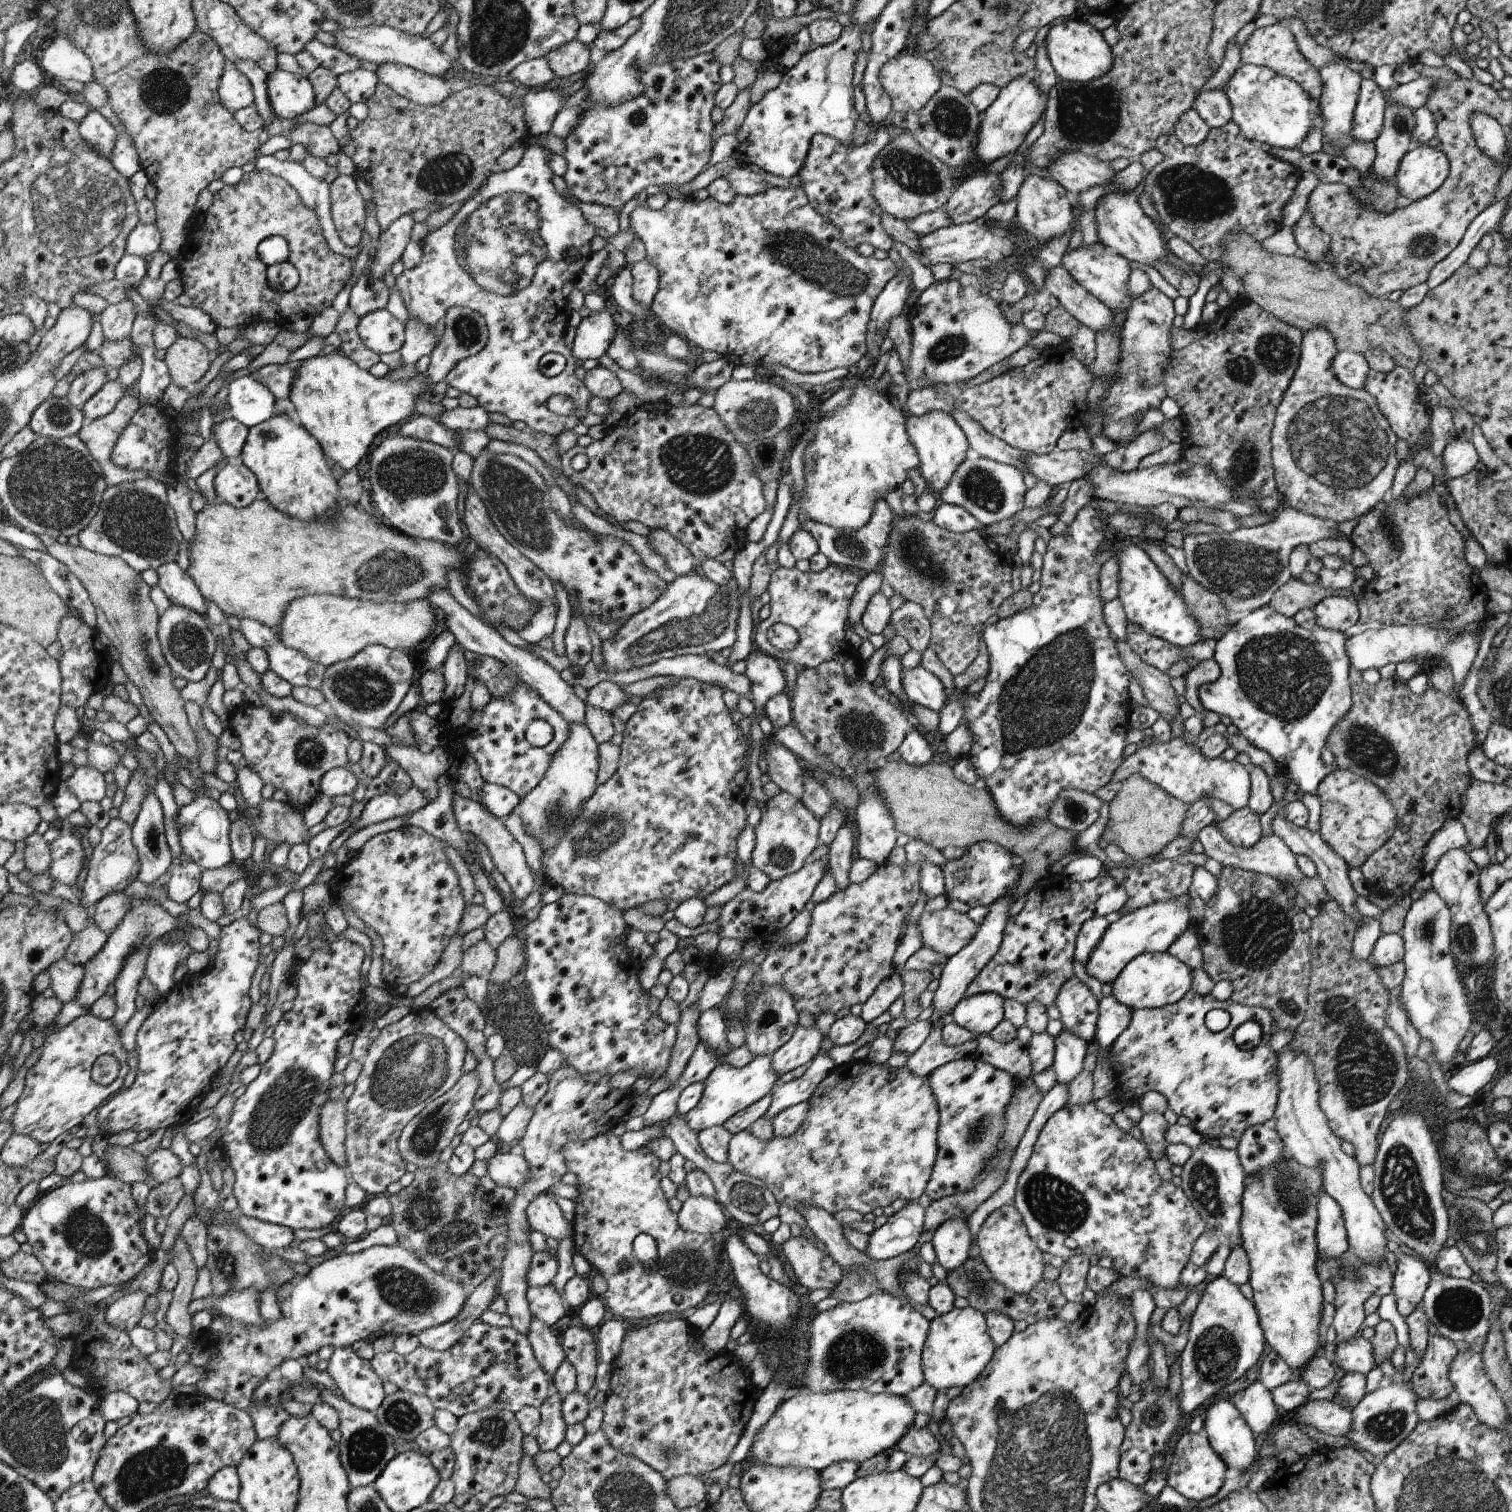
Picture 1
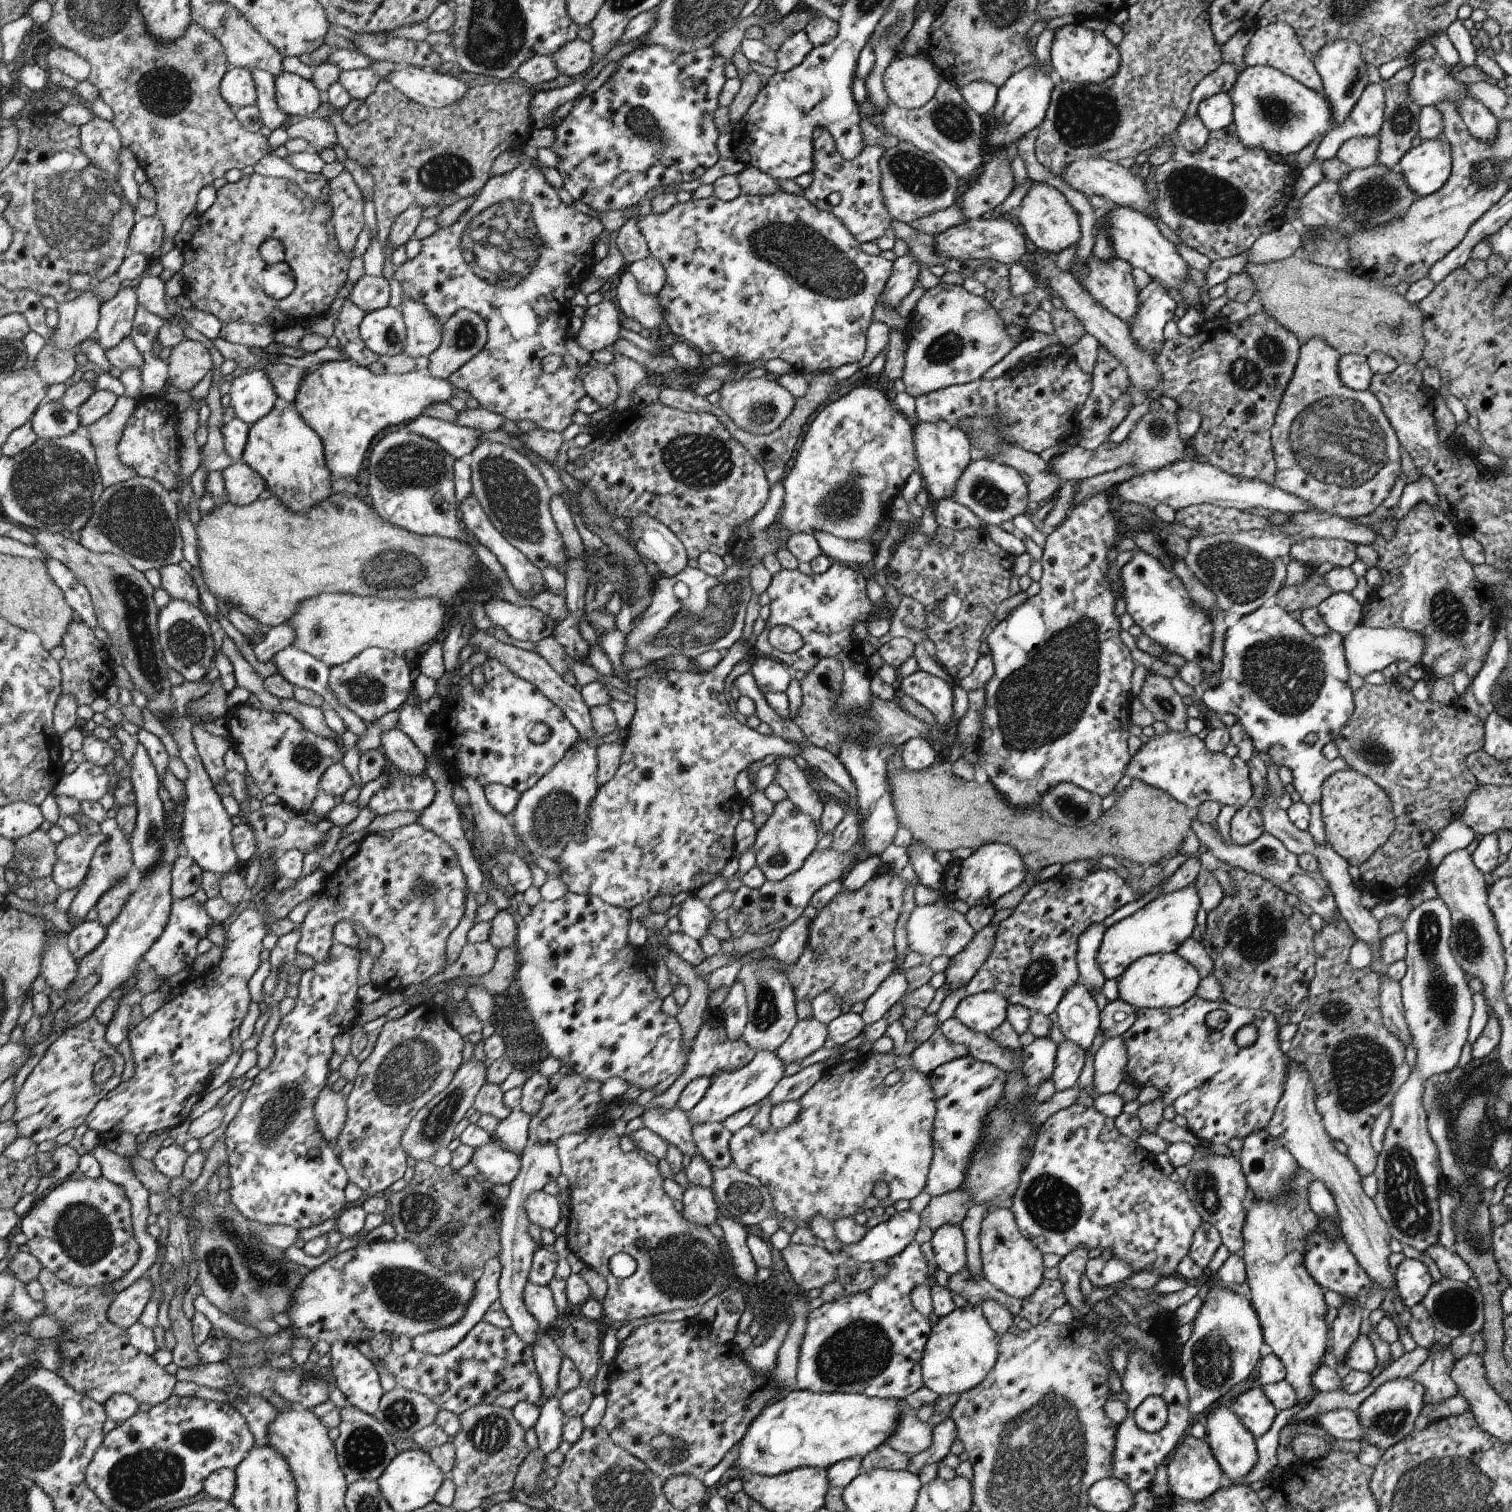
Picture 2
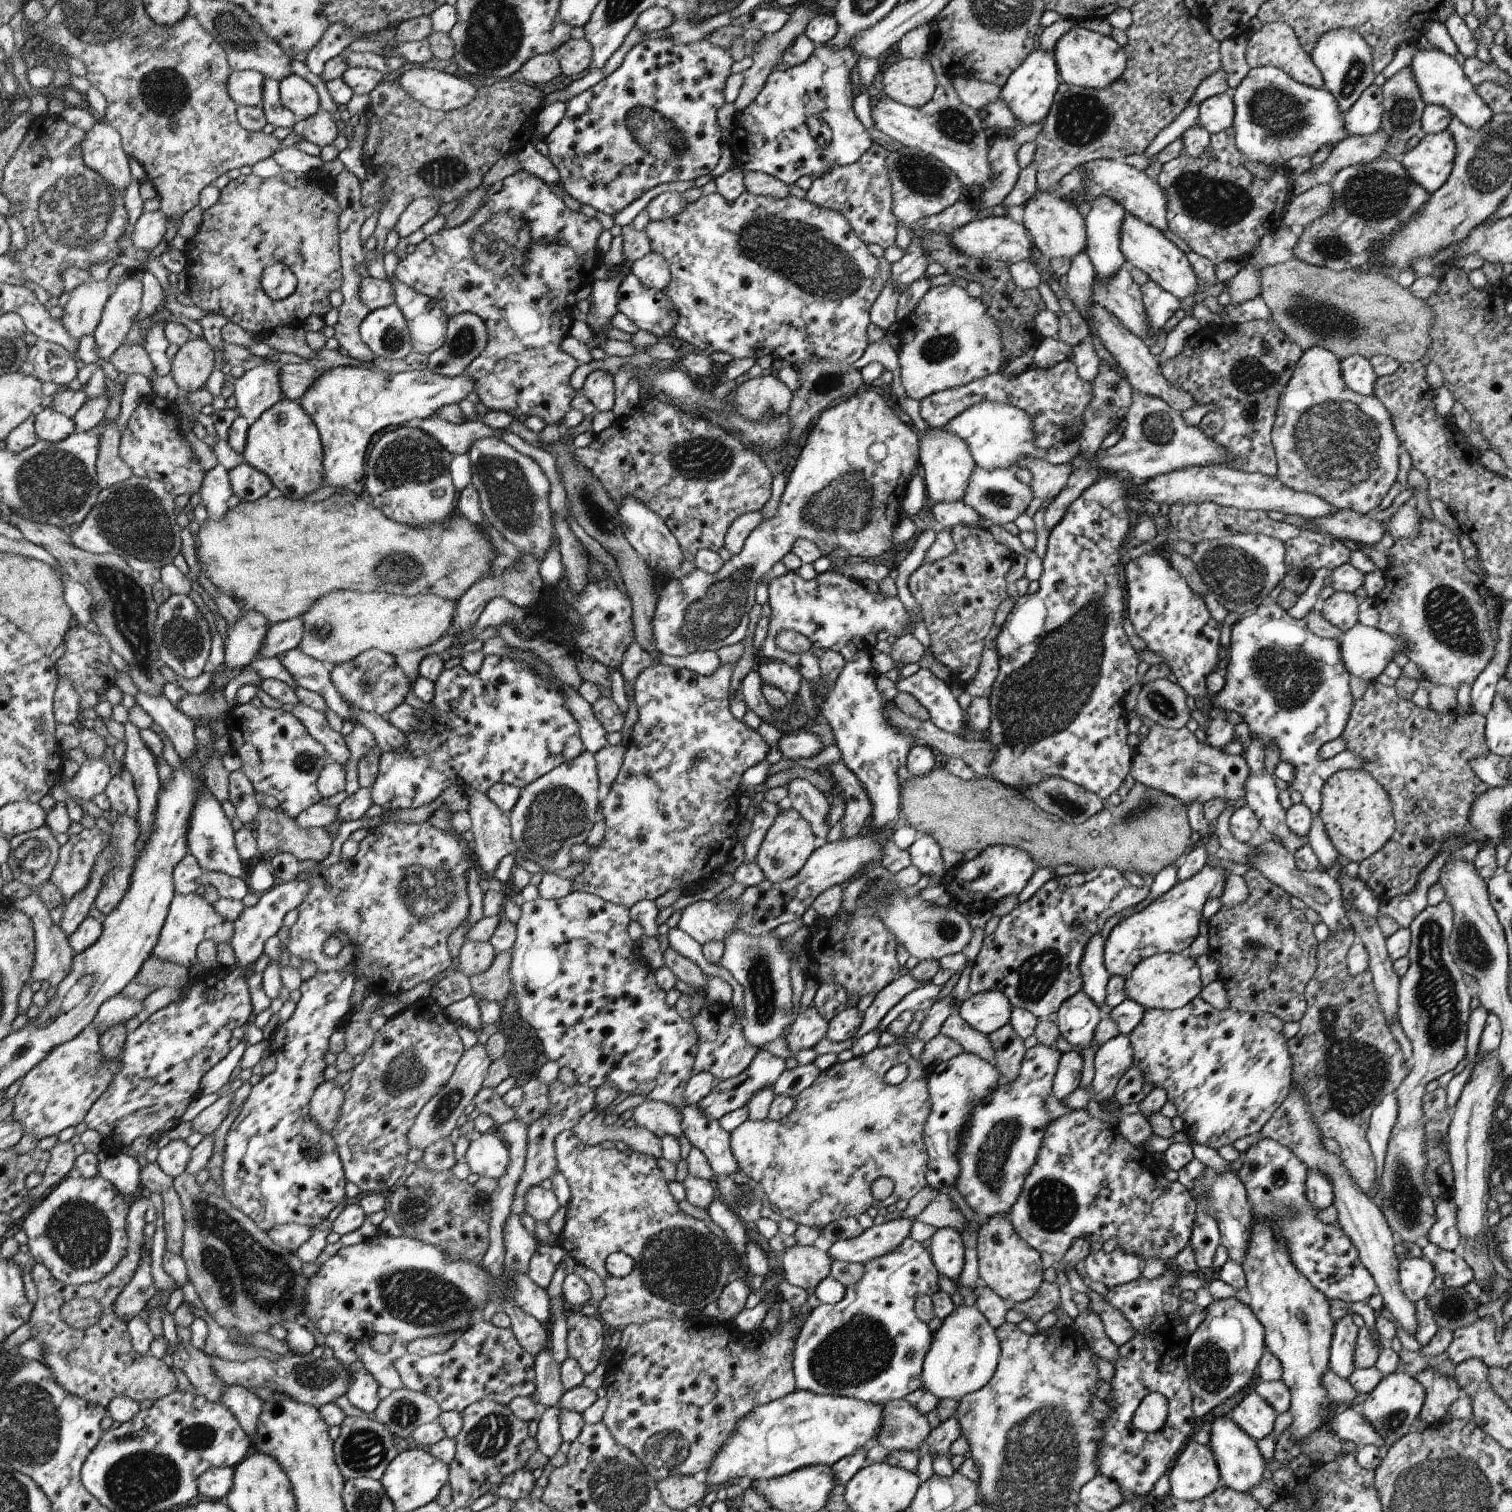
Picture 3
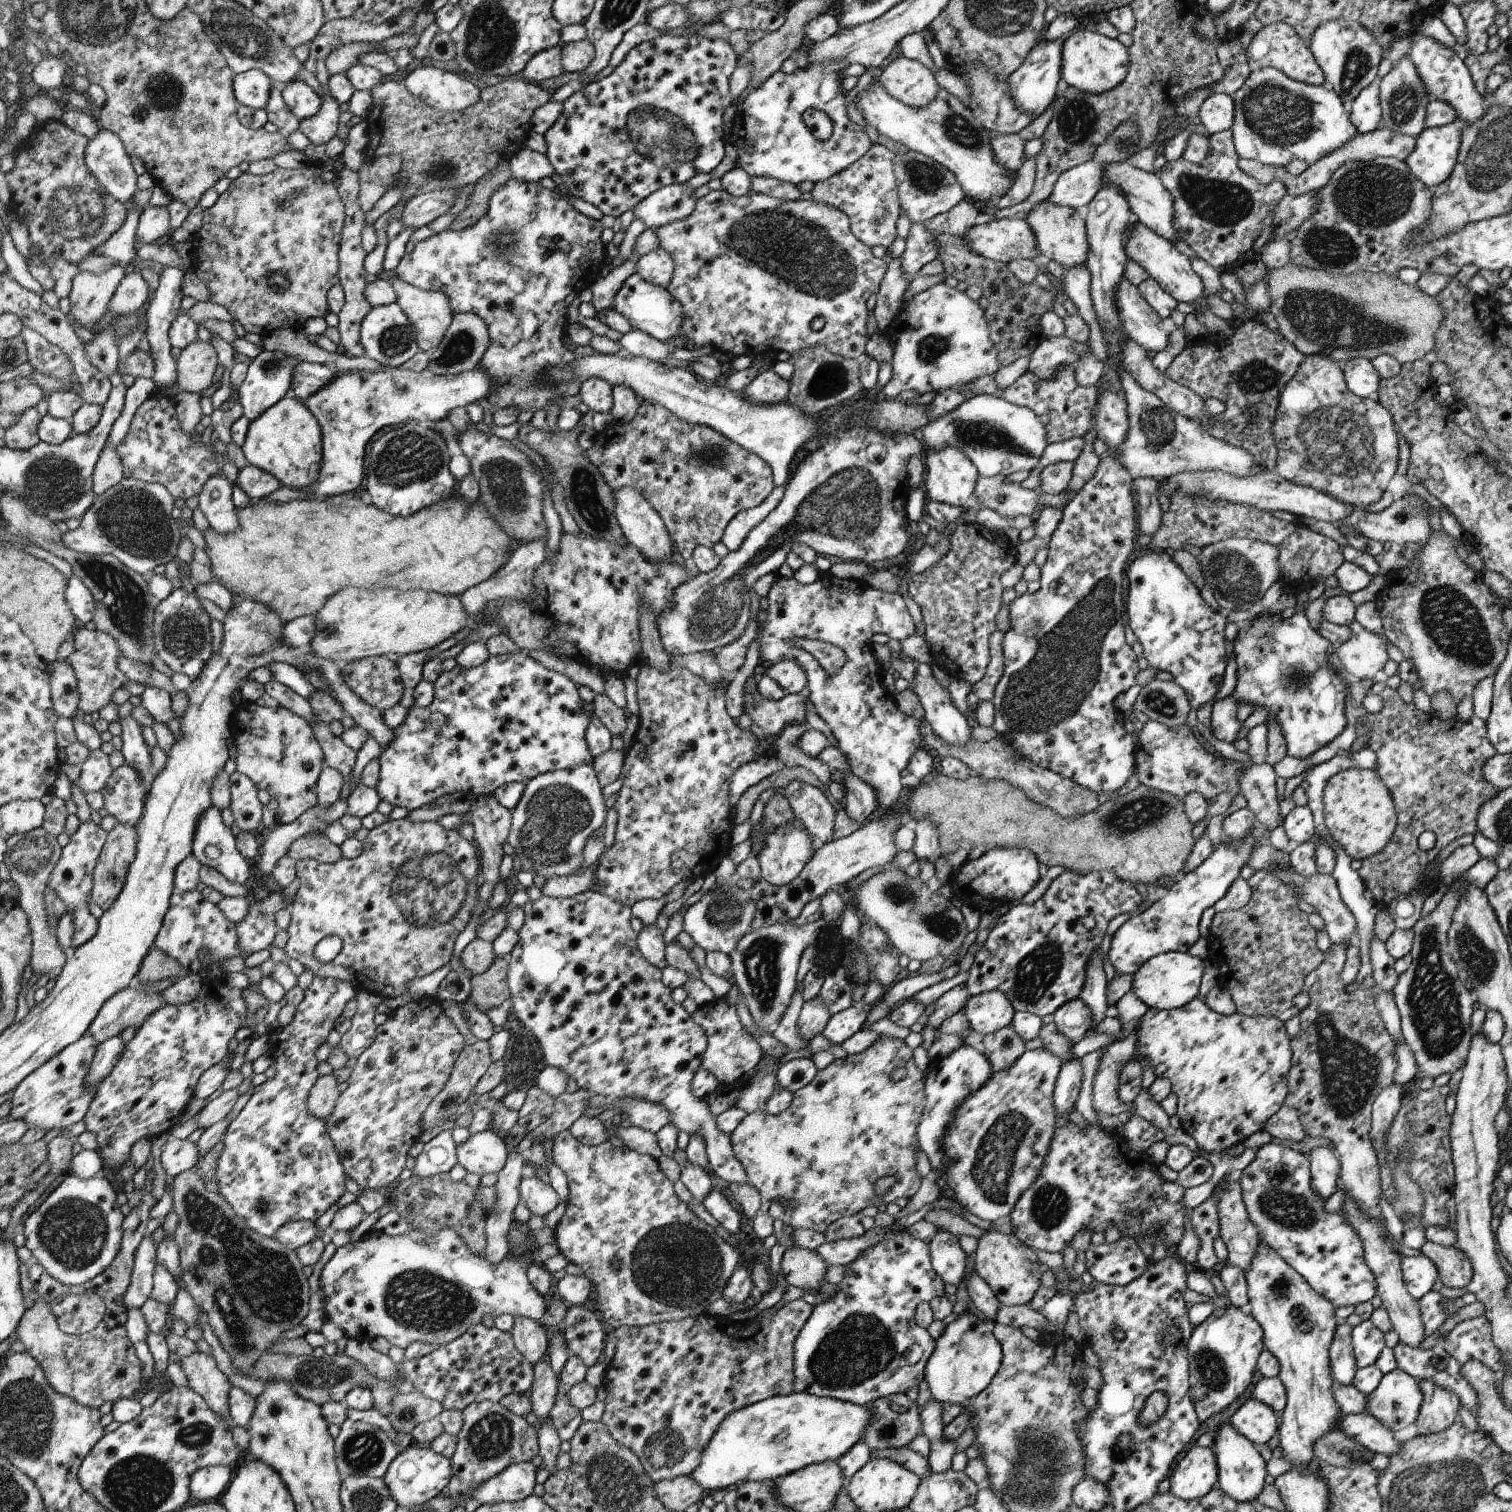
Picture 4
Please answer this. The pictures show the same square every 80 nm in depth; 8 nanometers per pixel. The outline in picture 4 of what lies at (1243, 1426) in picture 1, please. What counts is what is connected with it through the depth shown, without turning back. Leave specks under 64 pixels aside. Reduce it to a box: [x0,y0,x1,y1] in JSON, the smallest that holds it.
[1214,1423,1268,1502]

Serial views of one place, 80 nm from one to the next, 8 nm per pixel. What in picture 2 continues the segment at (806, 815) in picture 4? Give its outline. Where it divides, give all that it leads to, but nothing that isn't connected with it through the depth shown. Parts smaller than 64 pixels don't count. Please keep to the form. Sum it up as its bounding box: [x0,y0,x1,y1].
[774,757,826,827]

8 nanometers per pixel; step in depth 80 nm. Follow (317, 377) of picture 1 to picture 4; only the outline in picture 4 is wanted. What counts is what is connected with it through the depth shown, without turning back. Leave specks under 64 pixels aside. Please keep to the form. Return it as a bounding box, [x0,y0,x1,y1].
[304,367,494,499]

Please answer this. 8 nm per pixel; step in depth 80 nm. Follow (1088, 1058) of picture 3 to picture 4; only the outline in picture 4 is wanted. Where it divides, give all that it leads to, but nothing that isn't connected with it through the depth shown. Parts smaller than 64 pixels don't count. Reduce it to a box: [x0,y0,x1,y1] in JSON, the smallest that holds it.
[1053,997,1093,1044]

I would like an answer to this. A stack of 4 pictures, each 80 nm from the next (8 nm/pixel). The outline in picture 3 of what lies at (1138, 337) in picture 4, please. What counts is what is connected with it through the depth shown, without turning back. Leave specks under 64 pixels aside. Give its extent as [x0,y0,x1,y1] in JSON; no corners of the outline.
[1091,265,1159,347]

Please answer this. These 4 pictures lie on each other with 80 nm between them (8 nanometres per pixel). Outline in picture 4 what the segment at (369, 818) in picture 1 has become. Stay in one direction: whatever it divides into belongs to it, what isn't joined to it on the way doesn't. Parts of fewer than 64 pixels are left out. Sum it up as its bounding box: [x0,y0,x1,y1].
[375,650,594,811]

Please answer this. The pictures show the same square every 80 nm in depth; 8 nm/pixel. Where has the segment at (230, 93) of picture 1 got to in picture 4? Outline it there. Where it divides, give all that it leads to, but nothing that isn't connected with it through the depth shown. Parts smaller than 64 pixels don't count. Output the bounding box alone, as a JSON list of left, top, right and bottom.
[234,69,273,109]

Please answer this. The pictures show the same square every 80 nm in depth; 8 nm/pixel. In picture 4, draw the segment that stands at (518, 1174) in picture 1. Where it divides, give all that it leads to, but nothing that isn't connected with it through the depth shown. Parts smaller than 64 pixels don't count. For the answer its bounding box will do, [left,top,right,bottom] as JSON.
[456,1129,508,1177]

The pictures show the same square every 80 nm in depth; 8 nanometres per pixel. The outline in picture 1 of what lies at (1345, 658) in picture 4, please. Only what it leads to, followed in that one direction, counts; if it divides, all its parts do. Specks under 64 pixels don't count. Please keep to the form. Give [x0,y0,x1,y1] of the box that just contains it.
[1346,625,1479,684]

